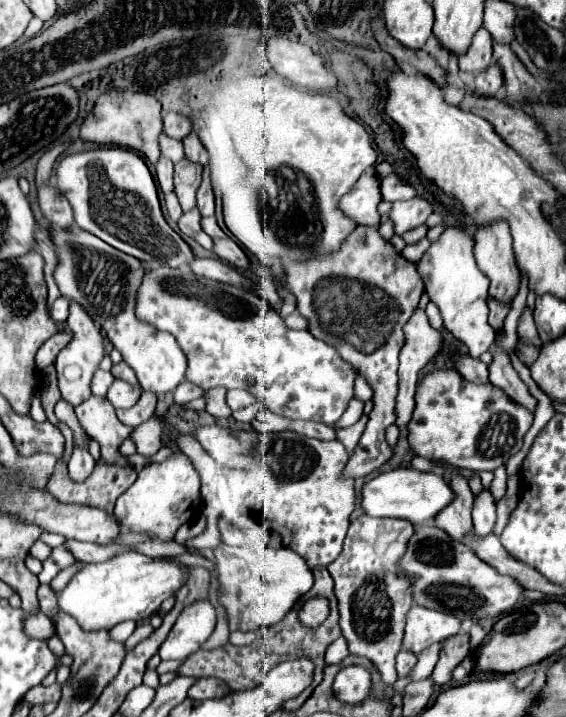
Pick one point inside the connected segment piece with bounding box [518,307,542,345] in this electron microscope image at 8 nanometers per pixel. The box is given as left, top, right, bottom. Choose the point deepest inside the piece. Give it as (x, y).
(526, 329)

